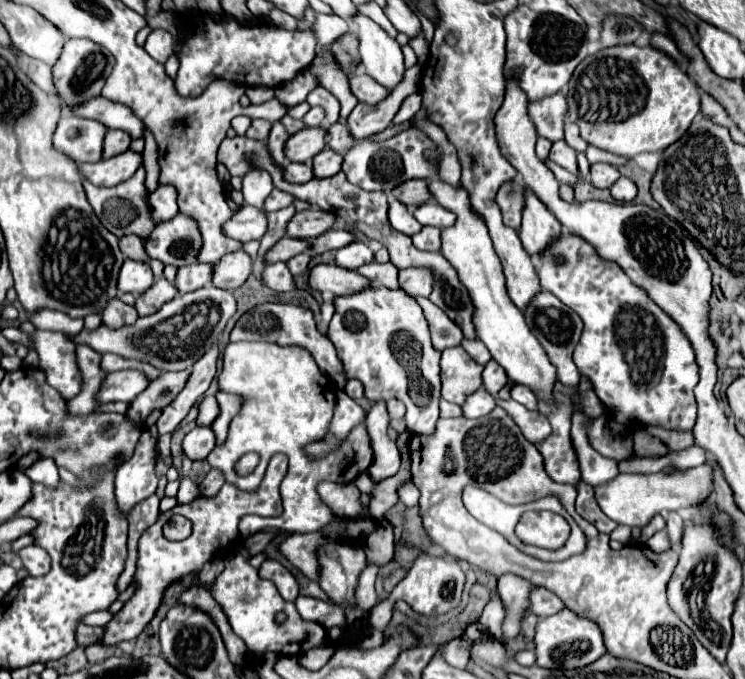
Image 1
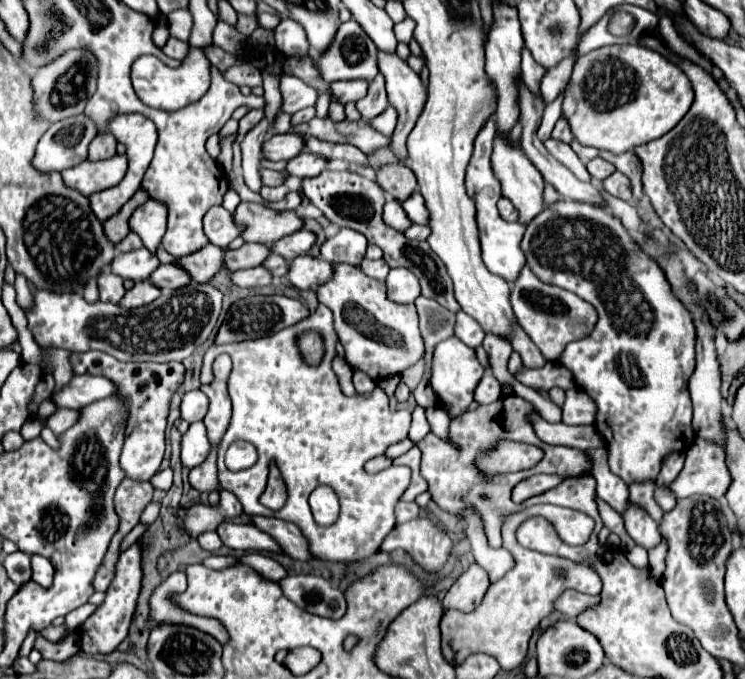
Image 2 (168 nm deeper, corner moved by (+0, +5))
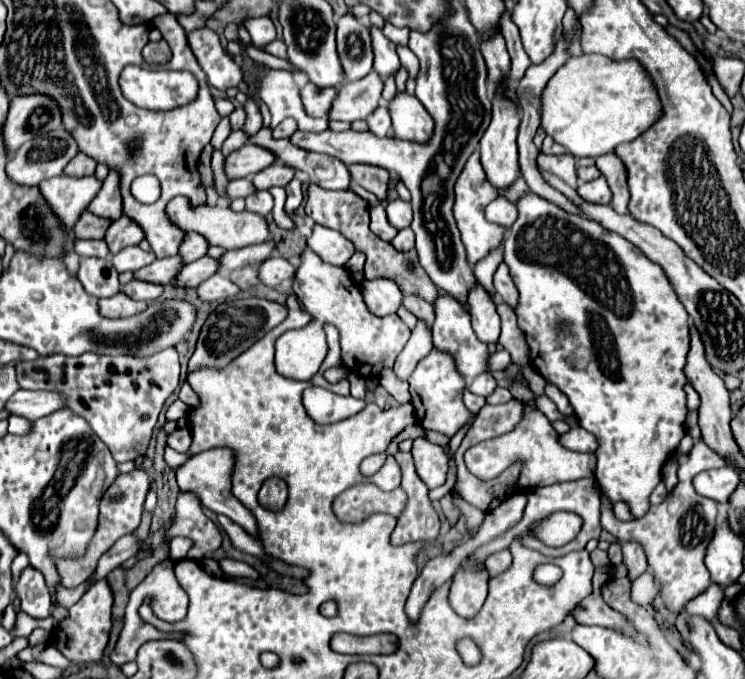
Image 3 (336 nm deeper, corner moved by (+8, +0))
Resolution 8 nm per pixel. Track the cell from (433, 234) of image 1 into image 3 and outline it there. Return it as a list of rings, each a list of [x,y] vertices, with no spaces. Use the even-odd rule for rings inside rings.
[[[403,228],[393,240],[391,244],[397,248],[397,250],[411,250],[415,246],[415,234],[411,228]]]

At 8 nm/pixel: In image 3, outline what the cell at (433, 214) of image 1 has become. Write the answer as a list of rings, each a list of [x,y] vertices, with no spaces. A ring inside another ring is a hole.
[[[395,198],[393,202],[387,204],[387,218],[389,218],[389,222],[391,222],[397,230],[411,226],[411,220],[413,220],[411,204],[405,202],[405,200],[401,200],[401,198]]]

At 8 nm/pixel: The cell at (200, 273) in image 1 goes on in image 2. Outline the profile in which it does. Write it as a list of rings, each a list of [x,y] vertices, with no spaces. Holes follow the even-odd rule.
[[[169,263],[169,265],[159,265],[149,277],[149,281],[159,289],[179,289],[183,285],[189,285],[191,277],[179,265]]]

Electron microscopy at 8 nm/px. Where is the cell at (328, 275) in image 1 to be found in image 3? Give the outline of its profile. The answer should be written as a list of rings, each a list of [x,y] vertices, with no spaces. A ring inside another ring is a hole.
[[[273,256],[269,260],[265,260],[259,268],[261,274],[261,282],[277,288],[283,280],[293,280],[297,274],[297,266],[293,266],[289,260],[285,260],[283,256]]]

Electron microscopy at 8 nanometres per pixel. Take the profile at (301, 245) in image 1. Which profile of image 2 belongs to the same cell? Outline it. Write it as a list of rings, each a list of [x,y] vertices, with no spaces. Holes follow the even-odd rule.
[[[243,243],[243,247],[239,247],[237,251],[227,249],[225,257],[223,257],[223,267],[229,271],[239,271],[239,269],[251,269],[257,267],[265,261],[265,257],[271,255],[267,245],[259,245],[259,243]]]

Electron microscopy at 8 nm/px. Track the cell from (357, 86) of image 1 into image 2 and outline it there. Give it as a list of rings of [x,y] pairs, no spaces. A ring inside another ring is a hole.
[[[357,79],[357,81],[335,81],[335,83],[331,83],[331,97],[333,97],[333,101],[337,101],[341,105],[347,105],[351,101],[355,103],[361,97],[367,95],[367,87],[369,87],[369,83],[363,81],[363,79]]]

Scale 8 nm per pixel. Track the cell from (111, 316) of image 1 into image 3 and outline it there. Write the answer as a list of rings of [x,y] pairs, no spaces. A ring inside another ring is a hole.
[[[81,258],[81,268],[77,278],[87,290],[87,294],[95,298],[109,298],[119,292],[117,270],[113,270],[113,264],[109,260]]]

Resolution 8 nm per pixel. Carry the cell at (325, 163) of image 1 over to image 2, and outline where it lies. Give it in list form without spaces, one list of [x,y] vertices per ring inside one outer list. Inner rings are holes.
[[[301,153],[301,157],[293,157],[293,161],[287,161],[287,167],[285,171],[289,175],[295,175],[299,179],[305,179],[305,177],[315,177],[319,175],[323,169],[325,169],[327,161],[319,155],[311,155],[311,153]]]

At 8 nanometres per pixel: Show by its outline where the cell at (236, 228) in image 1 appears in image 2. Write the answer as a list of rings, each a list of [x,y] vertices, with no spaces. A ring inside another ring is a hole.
[[[215,205],[207,211],[207,215],[203,217],[203,231],[209,241],[221,249],[227,249],[227,245],[241,235],[241,227],[235,225],[231,213],[221,205]]]

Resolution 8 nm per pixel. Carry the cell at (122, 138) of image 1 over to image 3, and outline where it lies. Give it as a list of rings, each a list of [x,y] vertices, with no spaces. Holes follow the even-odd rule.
[[[79,152],[71,162],[69,166],[65,168],[65,174],[69,176],[89,176],[95,172],[95,166],[97,166],[97,160],[93,160],[91,156]]]

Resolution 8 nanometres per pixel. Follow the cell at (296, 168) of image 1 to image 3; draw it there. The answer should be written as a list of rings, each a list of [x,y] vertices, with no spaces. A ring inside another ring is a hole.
[[[239,178],[239,180],[231,180],[229,186],[227,186],[227,196],[229,196],[229,202],[235,200],[235,198],[247,198],[249,194],[257,192],[257,188],[253,186],[251,178]]]

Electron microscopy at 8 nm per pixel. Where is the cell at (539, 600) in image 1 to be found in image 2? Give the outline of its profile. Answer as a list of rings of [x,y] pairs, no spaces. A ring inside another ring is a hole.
[[[567,589],[563,591],[563,595],[557,599],[555,603],[555,609],[565,613],[567,617],[577,617],[579,613],[583,613],[585,609],[591,609],[599,605],[599,597],[591,597],[591,595],[583,595],[579,591],[573,591],[573,589]]]

